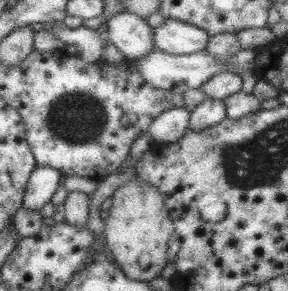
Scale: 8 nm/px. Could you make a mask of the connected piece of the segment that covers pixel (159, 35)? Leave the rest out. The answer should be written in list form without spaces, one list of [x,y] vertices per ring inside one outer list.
[[[168,17],[158,28],[152,29],[154,49],[171,55],[204,51],[208,38],[202,29]]]

